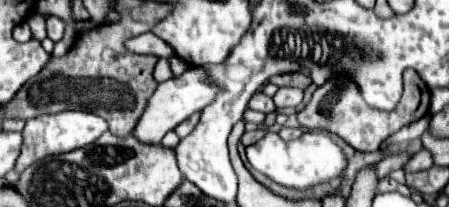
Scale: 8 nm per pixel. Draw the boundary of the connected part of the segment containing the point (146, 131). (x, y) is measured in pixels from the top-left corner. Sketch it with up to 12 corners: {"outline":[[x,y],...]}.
{"outline":[[203,69],[163,81],[131,135],[161,143],[213,101]]}

